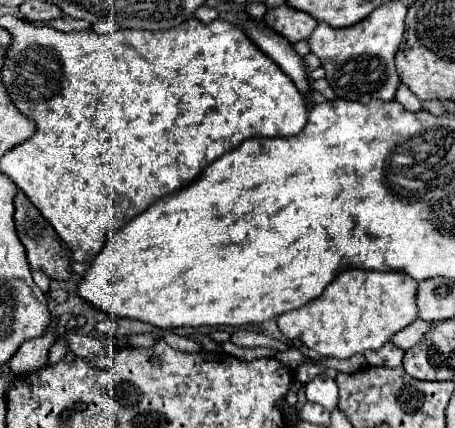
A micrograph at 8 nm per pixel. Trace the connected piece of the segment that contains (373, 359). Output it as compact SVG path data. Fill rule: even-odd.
M387 341L381 349L377 351L367 351L365 357L369 361L369 365L383 365L383 367L399 367L403 361L403 349L395 347L393 341Z

